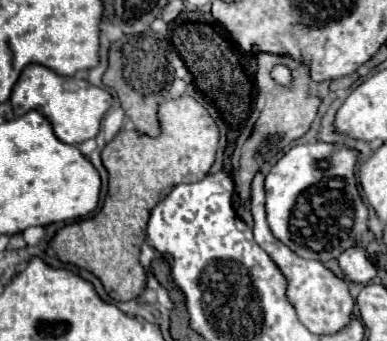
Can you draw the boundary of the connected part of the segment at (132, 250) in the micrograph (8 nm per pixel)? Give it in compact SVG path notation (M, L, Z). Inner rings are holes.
M181 96L177 100L165 100L159 104L157 114L159 114L159 126L161 126L161 134L157 138L145 138L135 130L131 132L121 130L103 148L101 160L109 172L109 192L101 210L93 218L85 218L81 222L59 228L55 236L49 240L49 248L55 250L57 258L63 264L69 262L77 268L85 268L91 274L95 274L103 282L105 292L113 298L113 302L133 300L145 290L145 270L139 264L139 248L145 242L145 226L153 206L157 206L157 202L163 200L173 186L181 182L191 184L205 178L215 160L215 150L219 142L217 126L213 126L213 118L205 114L205 108L195 98Z

